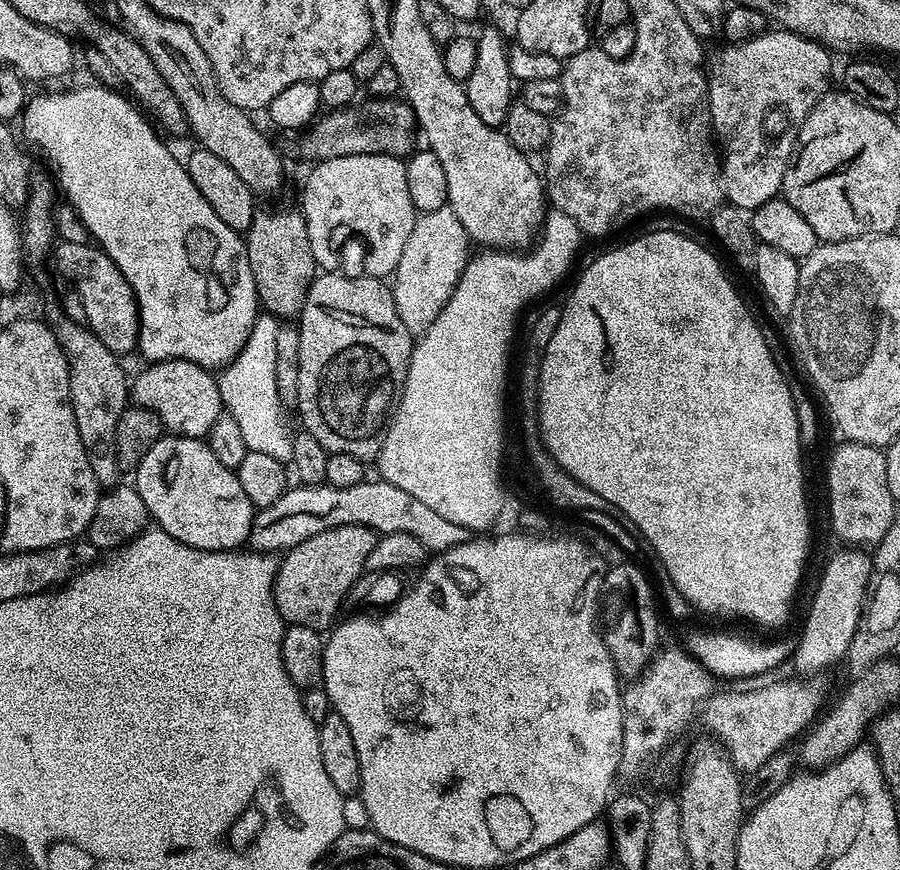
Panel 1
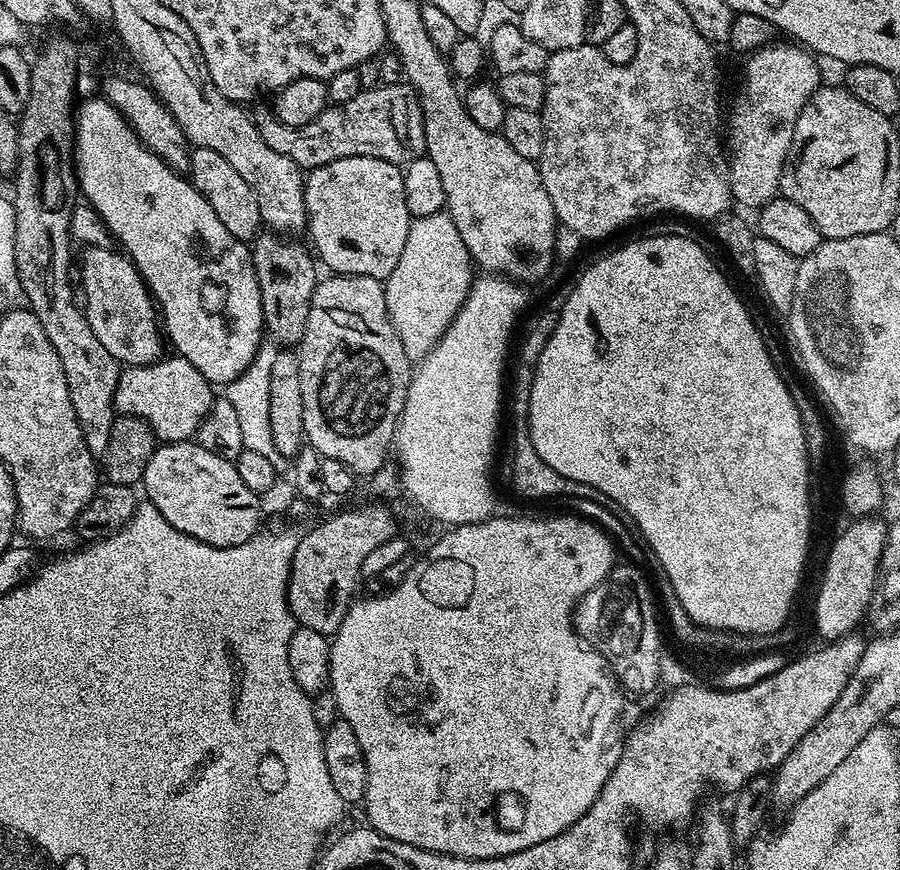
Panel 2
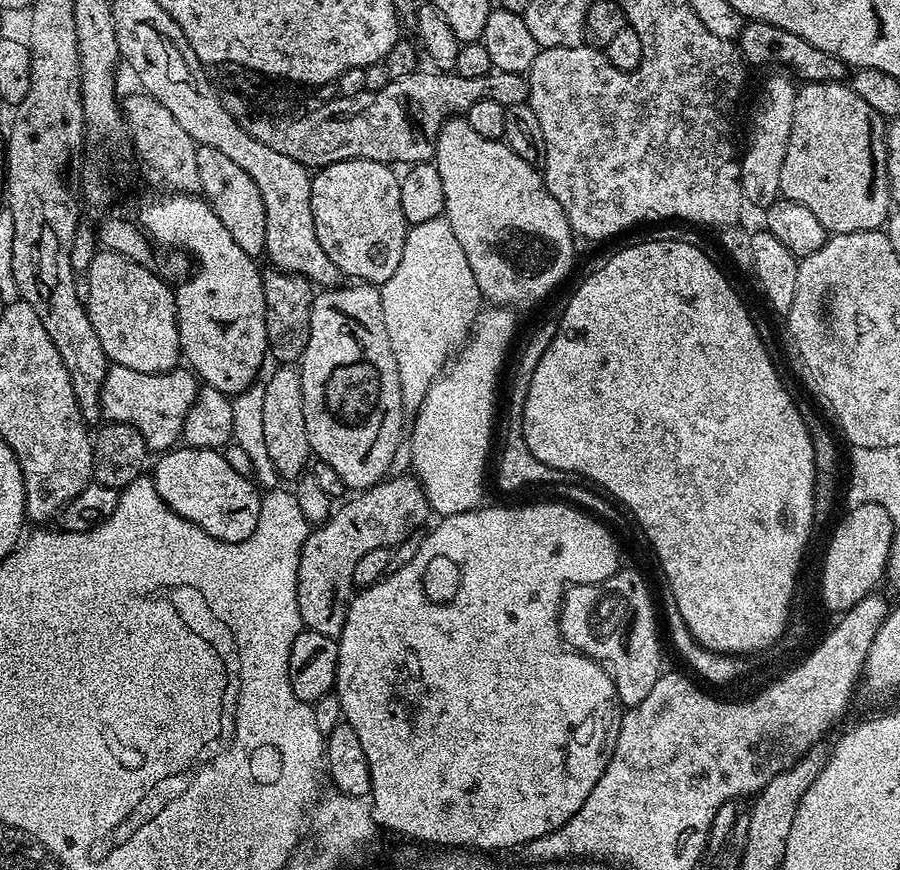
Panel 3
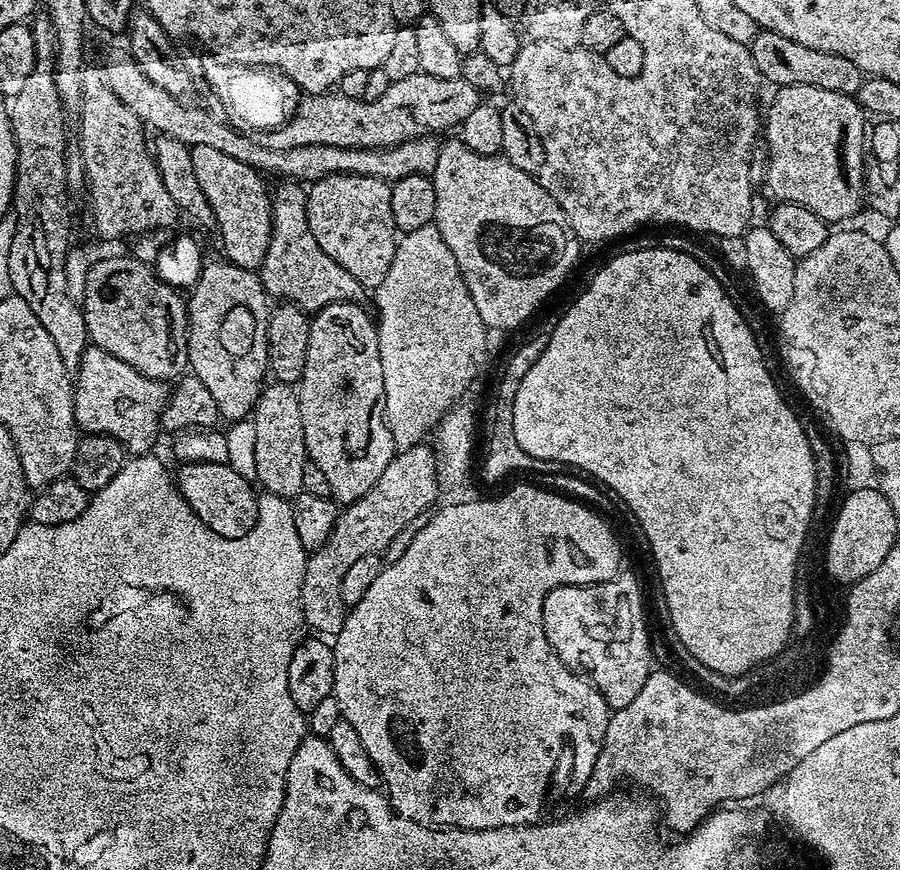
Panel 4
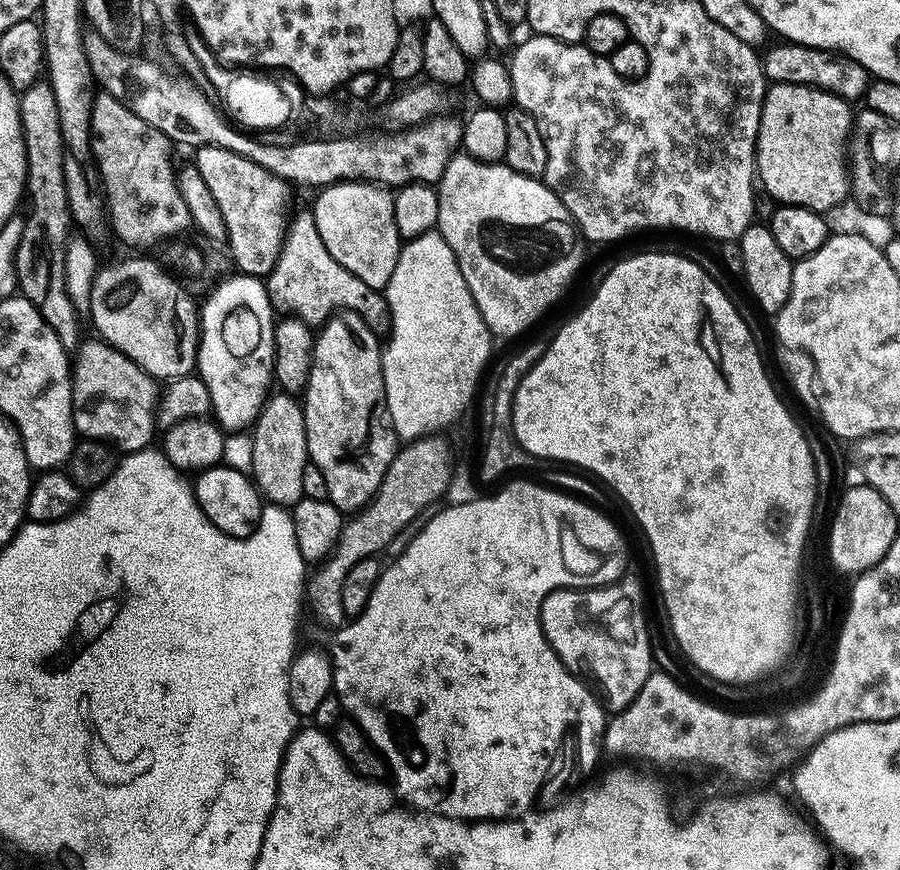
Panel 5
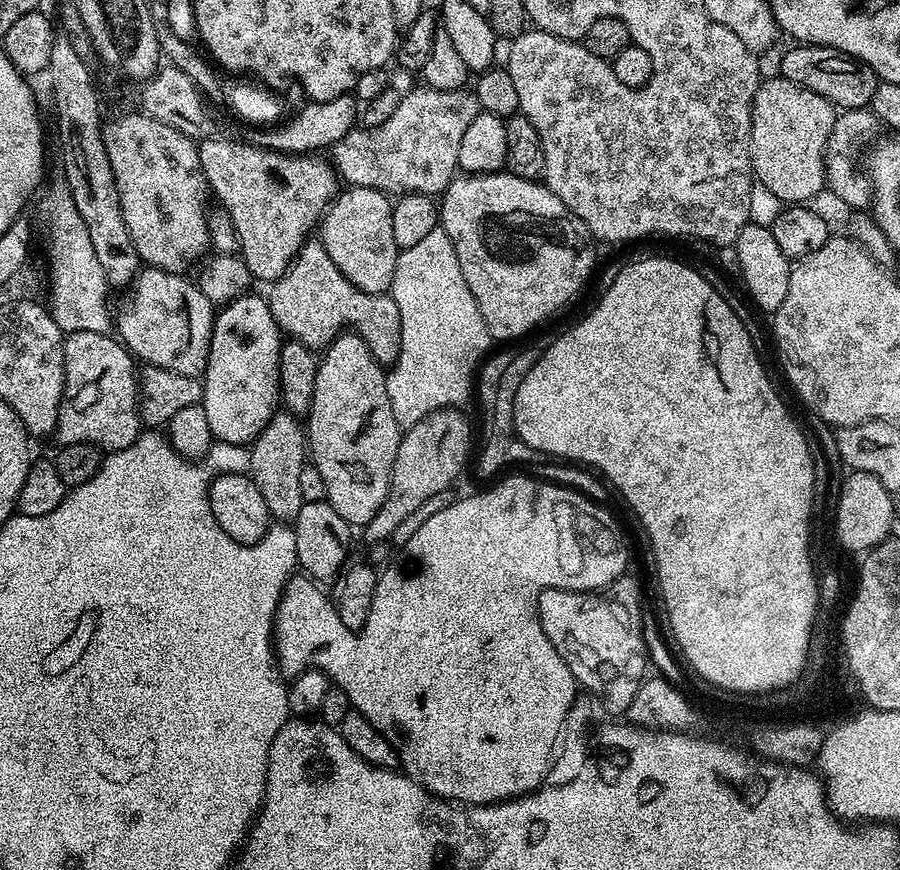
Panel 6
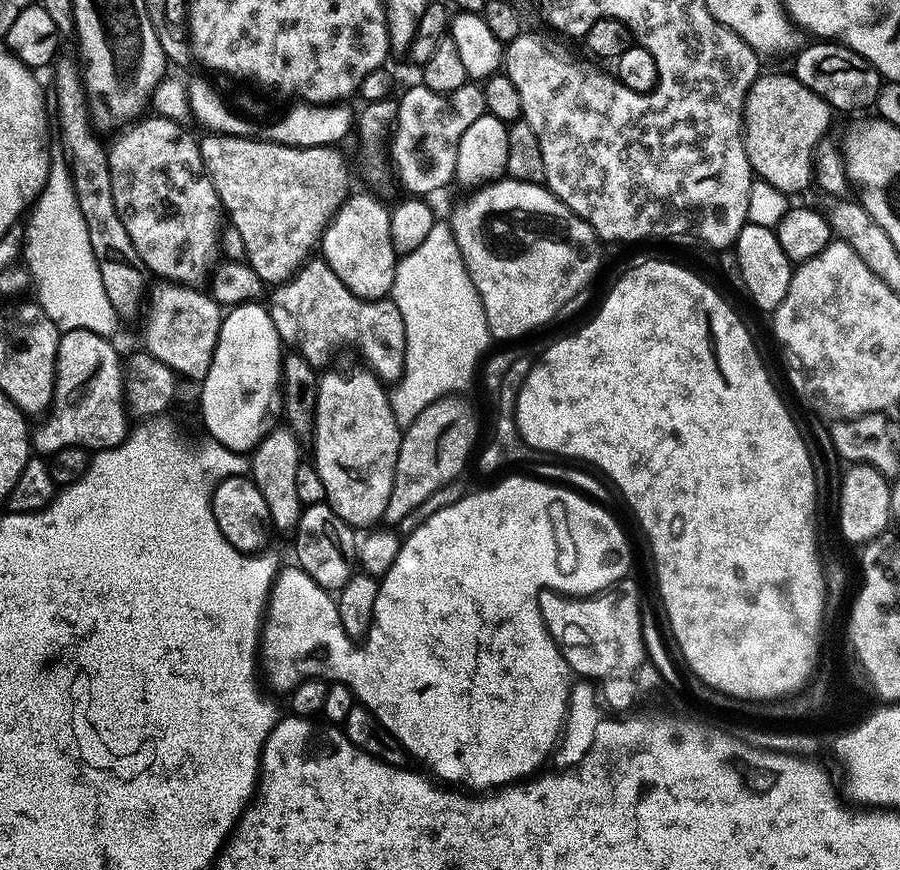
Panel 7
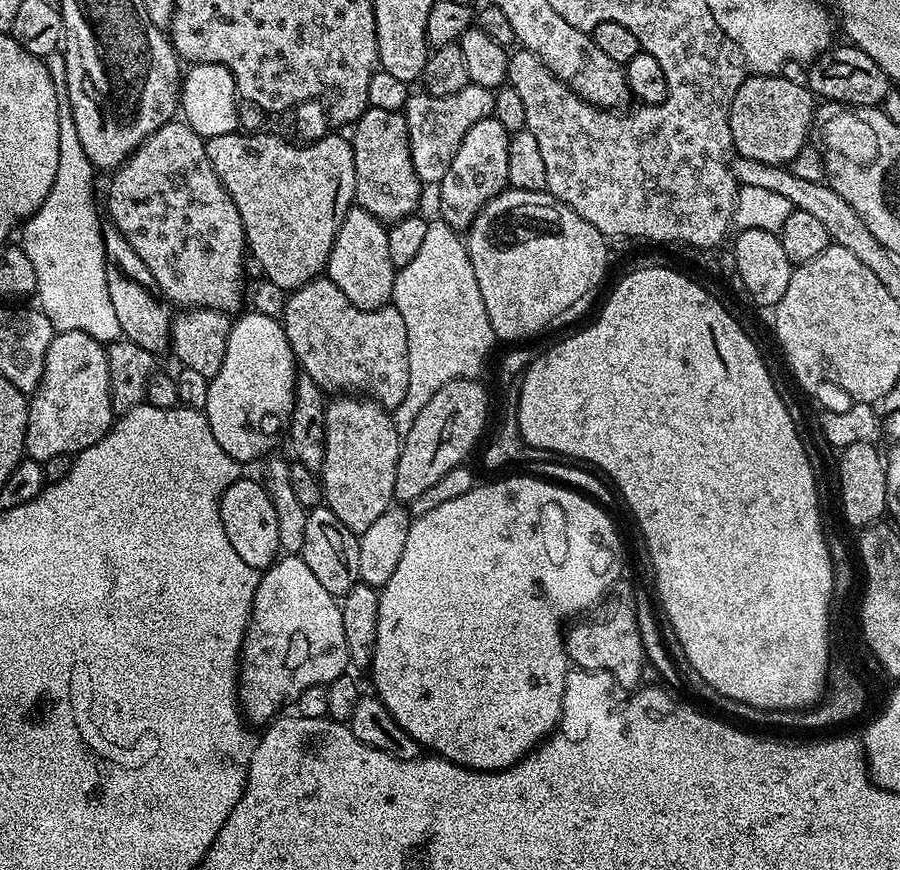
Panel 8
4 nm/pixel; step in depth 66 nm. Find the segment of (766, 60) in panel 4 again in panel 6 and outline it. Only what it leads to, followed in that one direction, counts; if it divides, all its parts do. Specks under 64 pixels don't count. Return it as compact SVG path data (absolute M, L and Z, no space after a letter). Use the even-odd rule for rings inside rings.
M805 43L803 46L792 46L780 60L779 75L787 80L789 85L797 89L805 88L822 98L826 98L837 109L867 109L871 105L878 77L876 71L855 60L837 48L824 48L821 44Z

